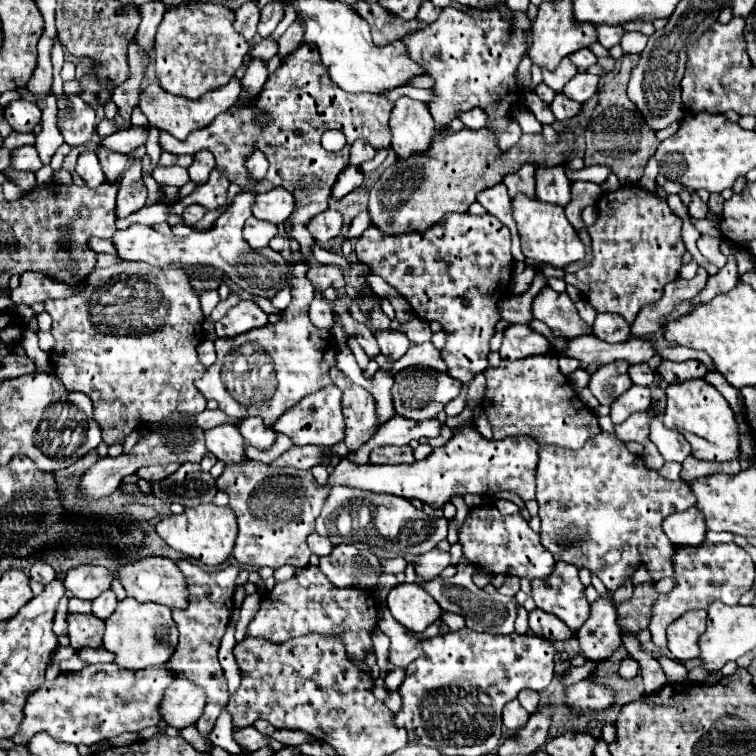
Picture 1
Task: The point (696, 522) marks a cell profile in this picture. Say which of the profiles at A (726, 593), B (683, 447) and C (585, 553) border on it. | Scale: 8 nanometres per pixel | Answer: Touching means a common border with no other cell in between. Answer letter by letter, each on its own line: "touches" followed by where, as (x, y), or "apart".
A: touches (690, 545)
B: apart
C: touches (666, 517)

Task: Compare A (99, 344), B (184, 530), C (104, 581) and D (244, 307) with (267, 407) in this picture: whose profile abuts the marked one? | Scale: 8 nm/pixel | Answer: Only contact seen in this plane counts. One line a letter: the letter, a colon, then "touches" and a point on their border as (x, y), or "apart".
A: touches (197, 386)
B: apart
C: apart
D: touches (243, 332)

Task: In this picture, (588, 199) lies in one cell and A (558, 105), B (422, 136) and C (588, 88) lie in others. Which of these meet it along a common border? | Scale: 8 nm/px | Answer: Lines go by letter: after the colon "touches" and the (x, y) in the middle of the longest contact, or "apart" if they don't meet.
A: apart
B: apart
C: apart

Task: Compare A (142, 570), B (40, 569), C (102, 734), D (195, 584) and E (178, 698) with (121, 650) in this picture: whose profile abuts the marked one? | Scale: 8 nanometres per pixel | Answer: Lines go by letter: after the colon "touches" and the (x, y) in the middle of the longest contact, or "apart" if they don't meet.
A: touches (149, 601)
B: apart
C: touches (138, 668)
D: touches (178, 636)
E: apart

